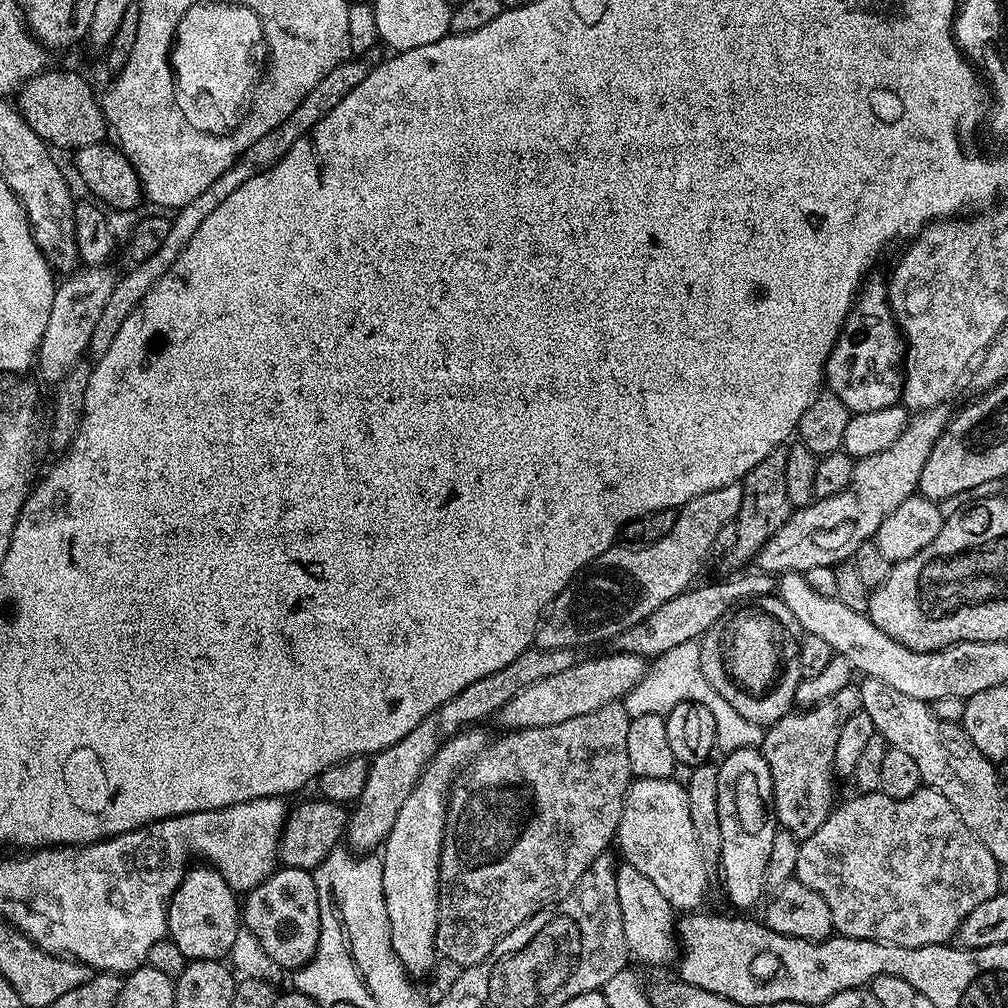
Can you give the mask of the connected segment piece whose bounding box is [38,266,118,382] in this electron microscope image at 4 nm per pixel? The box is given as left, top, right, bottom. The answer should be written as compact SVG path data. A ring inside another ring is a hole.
M84 266L71 274L65 275L57 283L54 306L50 306L50 319L46 322L46 334L42 338L38 353L38 368L40 364L40 376L42 379L59 382L88 352L90 334L94 334L94 326L98 326L98 318L110 298L110 293L114 291L114 286L118 279L117 273L112 273L110 269L111 267L108 266Z

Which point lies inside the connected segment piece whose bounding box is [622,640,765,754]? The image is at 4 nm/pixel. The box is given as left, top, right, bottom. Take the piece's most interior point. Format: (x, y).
(675, 677)

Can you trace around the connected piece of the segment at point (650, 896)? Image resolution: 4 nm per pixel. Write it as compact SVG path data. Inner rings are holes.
M624 862L616 869L616 885L618 886L618 906L622 906L622 930L626 934L629 953L636 956L644 964L668 964L677 959L678 956L678 924L672 915L674 909L666 898L662 898L662 893L658 891L658 886L646 878L646 874L638 874L634 866Z

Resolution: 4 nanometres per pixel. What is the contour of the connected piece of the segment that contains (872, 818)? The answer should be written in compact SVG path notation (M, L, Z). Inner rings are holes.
M922 786L917 792L910 794L910 798L901 800L890 798L881 791L856 794L853 797L853 800L848 800L845 804L837 803L826 818L826 822L822 822L822 826L818 826L818 830L814 830L814 834L800 840L798 866L795 874L795 879L799 880L802 886L814 890L814 894L822 894L826 906L830 906L832 927L839 935L863 940L881 940L898 946L947 944L955 937L966 914L970 914L970 910L974 910L974 906L982 906L982 902L986 902L986 898L994 898L996 893L1001 891L1000 863L996 861L994 854L990 854L990 850L986 850L986 846L982 846L982 842L978 842L978 838L964 825L962 818L958 818L954 806L950 806L950 802L946 802L946 798L942 798L942 794L938 790Z

